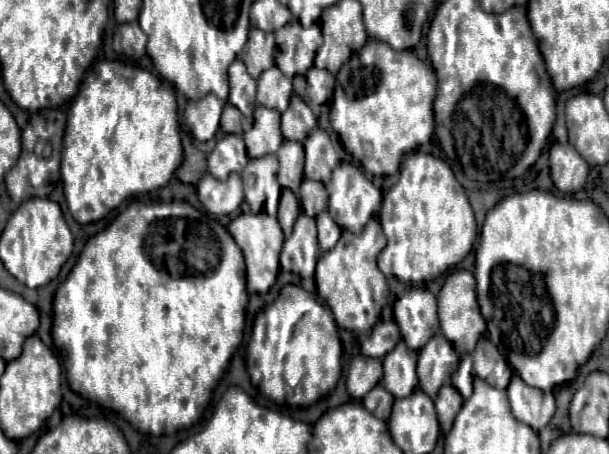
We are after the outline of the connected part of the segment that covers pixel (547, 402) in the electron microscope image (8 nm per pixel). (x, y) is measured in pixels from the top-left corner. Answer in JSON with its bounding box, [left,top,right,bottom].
[507,375,556,431]

